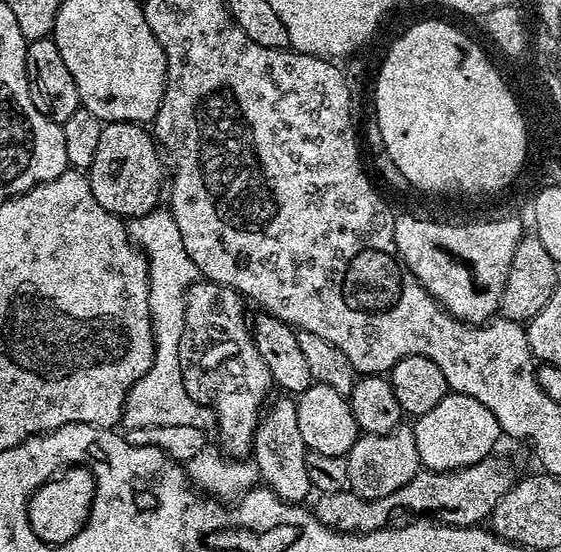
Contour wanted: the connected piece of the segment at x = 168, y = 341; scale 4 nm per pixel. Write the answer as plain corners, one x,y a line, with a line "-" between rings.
159,207
145,213
142,217
132,217
128,221
128,232
131,241
142,250
148,263
148,307
150,308
150,322
154,325
154,358
152,367
132,383
128,391
126,401
122,405
121,420
130,429
210,429
216,425
213,409
201,405
196,399
188,395
184,387
184,379
180,371
180,359
178,358
179,330
170,324
181,323
186,319
186,291
191,284
199,280
200,274
196,263
188,255
184,247
184,238
180,235
180,227
176,227
176,219
165,208

